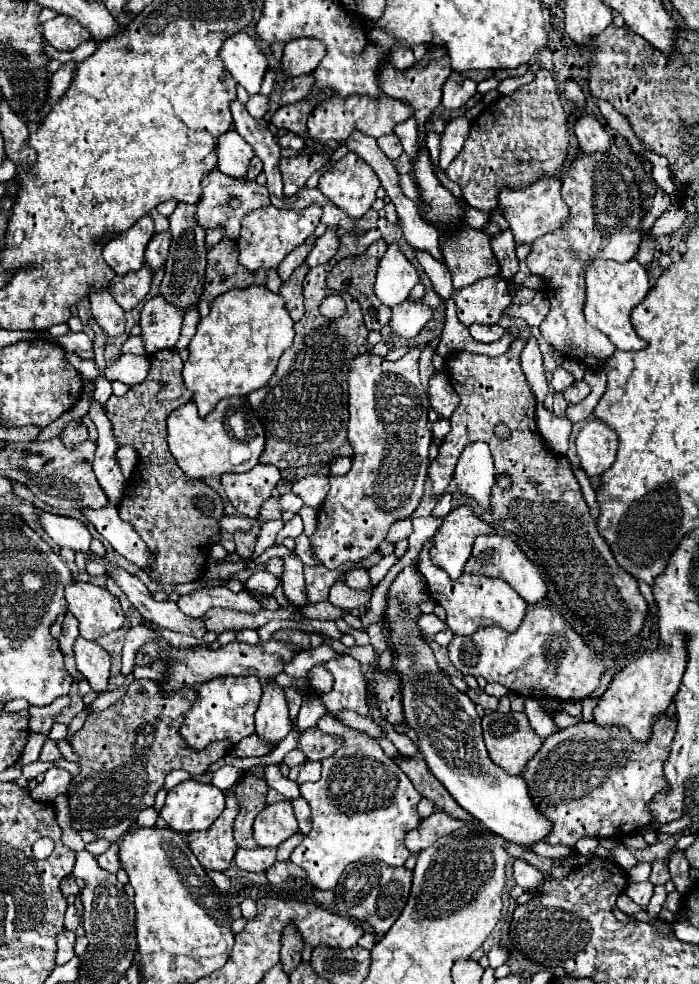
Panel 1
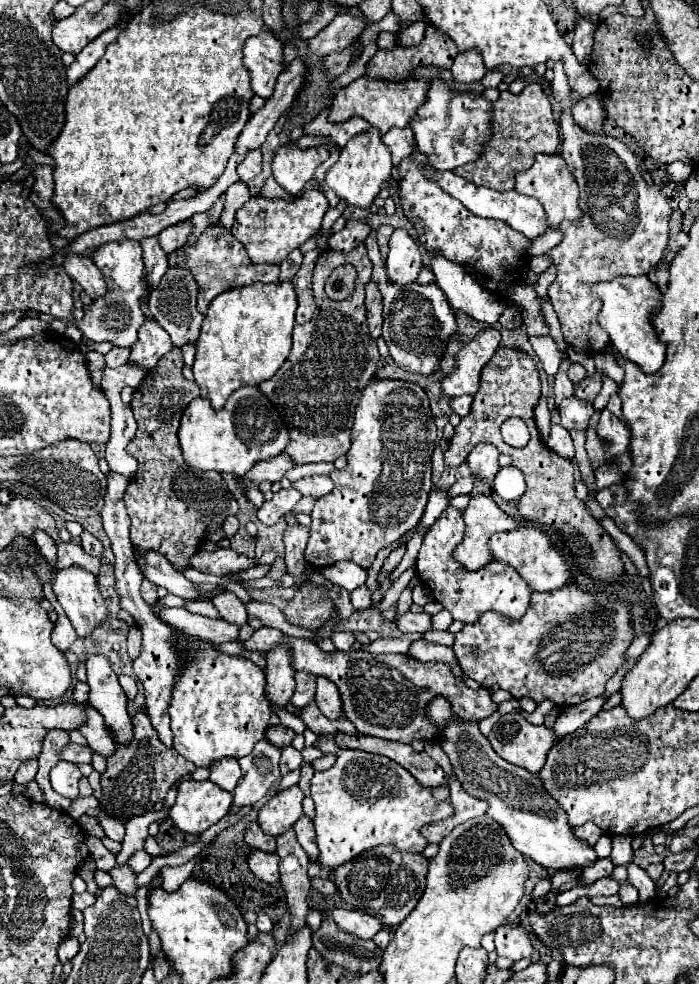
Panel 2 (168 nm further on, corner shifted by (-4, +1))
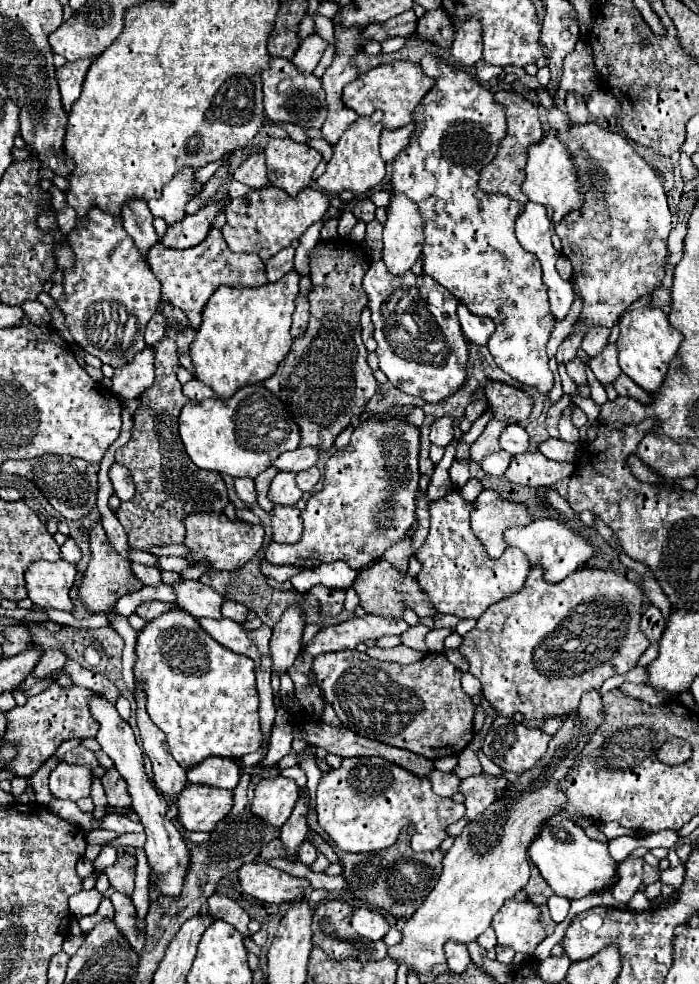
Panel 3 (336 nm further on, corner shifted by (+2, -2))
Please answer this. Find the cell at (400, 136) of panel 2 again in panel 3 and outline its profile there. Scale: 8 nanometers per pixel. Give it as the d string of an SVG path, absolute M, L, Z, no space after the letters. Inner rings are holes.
M413 123L405 125L405 127L399 127L399 129L393 129L393 131L383 131L381 133L381 157L389 163L393 161L407 145L409 145L409 139L413 135Z

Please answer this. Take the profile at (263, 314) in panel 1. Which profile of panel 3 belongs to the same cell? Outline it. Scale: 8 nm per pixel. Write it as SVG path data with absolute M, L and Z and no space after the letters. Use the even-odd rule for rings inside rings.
M287 273L275 283L261 287L221 285L203 309L203 321L191 343L191 359L197 379L227 399L245 385L269 379L291 349L291 315L299 293L299 275Z

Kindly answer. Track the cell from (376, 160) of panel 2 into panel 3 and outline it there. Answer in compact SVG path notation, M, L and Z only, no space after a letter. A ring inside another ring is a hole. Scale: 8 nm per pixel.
M375 111L369 117L359 117L353 121L341 139L333 145L333 157L327 163L327 171L317 179L317 185L325 193L341 193L355 191L357 197L365 197L369 189L379 185L385 177L385 161L379 155L379 135L381 135L381 111Z

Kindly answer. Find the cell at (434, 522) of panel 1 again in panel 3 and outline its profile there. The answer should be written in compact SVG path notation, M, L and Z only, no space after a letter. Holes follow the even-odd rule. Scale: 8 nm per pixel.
M471 479L471 481L469 481L467 485L463 485L459 491L461 491L461 495L463 495L467 501L475 501L477 495L481 495L483 485L481 485L479 479Z

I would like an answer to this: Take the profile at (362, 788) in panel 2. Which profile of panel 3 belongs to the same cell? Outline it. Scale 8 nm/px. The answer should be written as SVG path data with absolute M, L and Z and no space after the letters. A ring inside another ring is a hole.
M381 757L343 759L339 769L321 777L317 789L317 819L337 851L363 853L387 849L407 825L415 827L411 849L431 851L447 839L447 827L463 815L465 805L455 803L451 797L435 795L427 777L417 777Z

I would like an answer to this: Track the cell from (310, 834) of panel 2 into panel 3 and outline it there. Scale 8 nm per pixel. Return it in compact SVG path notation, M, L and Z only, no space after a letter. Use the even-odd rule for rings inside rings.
M303 841L303 843L301 843L301 849L297 851L297 857L299 857L301 863L311 865L311 863L317 859L317 851L315 851L315 847L313 847L309 841Z

